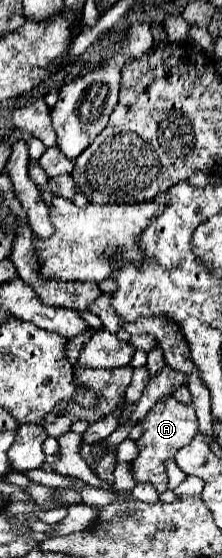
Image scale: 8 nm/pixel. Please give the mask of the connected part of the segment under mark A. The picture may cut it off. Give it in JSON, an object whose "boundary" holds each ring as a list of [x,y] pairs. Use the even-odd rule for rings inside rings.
{"boundary":[[[169,397],[169,399],[161,399],[161,403],[157,403],[149,415],[141,421],[143,425],[143,437],[137,441],[137,447],[141,449],[139,451],[139,457],[131,463],[131,469],[133,469],[133,477],[139,481],[139,483],[145,483],[145,481],[153,481],[155,489],[159,493],[163,493],[167,489],[167,475],[165,475],[165,461],[173,459],[173,455],[185,447],[187,443],[191,443],[195,439],[195,435],[199,433],[197,429],[197,417],[195,417],[195,407],[189,403],[189,405],[183,405],[183,403],[177,403],[177,399]]]}

